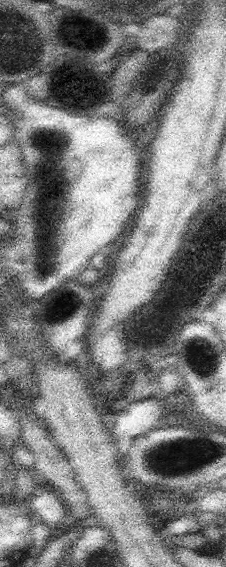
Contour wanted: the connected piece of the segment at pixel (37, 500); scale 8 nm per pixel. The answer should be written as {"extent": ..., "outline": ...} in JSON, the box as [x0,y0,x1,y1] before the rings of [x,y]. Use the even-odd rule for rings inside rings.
{"extent":[31,482,68,533],"outline":[[[42,482],[42,490],[33,490],[31,497],[32,510],[38,514],[40,520],[51,527],[54,533],[62,530],[62,520],[68,512],[60,493]]]}

